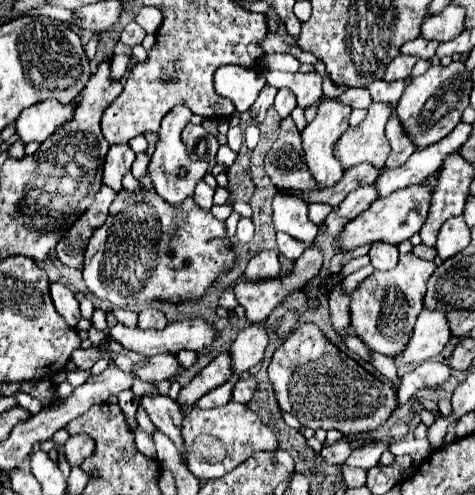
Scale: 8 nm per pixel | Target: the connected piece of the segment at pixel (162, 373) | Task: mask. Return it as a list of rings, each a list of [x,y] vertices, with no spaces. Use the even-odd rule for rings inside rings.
[[[159,354],[149,358],[149,364],[145,368],[139,368],[139,366],[133,366],[133,368],[141,380],[157,382],[157,380],[169,380],[171,376],[175,376],[179,370],[179,362],[171,354]]]

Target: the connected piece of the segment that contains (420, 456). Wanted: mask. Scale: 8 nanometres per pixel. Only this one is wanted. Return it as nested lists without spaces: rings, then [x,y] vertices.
[[[412,438],[412,440],[405,439],[393,442],[390,445],[389,450],[395,456],[411,456],[413,466],[418,467],[426,458],[426,455],[430,450],[430,443],[427,438],[424,438],[423,440],[415,438]]]

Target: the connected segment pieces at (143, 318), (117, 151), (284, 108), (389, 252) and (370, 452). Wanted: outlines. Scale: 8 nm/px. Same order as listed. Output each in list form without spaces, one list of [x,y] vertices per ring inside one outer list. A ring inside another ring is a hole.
[[[145,308],[139,314],[139,328],[143,328],[143,330],[145,328],[157,328],[157,330],[161,330],[165,324],[167,324],[167,318],[157,308]]]
[[[115,144],[109,148],[105,158],[105,170],[103,170],[103,184],[107,184],[113,190],[123,188],[123,176],[131,172],[131,164],[135,160],[135,154],[129,144]]]
[[[281,88],[279,92],[277,92],[277,96],[275,96],[275,110],[277,110],[277,114],[281,116],[281,118],[287,118],[287,116],[291,116],[291,112],[293,112],[293,108],[297,106],[297,102],[295,102],[295,94],[291,92],[291,90],[287,90],[287,88]]]
[[[371,244],[369,258],[375,270],[391,270],[397,264],[399,250],[395,244]]]
[[[377,440],[377,442],[373,442],[371,446],[365,446],[365,448],[359,448],[359,450],[355,450],[349,458],[347,458],[347,462],[345,462],[345,466],[349,466],[349,468],[365,468],[365,470],[369,470],[369,468],[373,468],[375,464],[379,464],[379,456],[387,450],[387,446],[389,446],[389,440]]]

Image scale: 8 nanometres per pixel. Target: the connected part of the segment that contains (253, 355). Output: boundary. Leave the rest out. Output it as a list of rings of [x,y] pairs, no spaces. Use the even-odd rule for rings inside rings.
[[[249,324],[243,326],[235,338],[235,342],[229,348],[231,356],[231,372],[241,380],[249,374],[249,370],[263,360],[263,352],[267,346],[267,330],[263,324]]]

